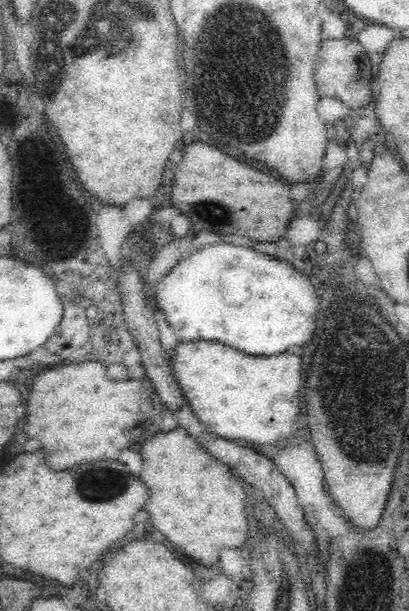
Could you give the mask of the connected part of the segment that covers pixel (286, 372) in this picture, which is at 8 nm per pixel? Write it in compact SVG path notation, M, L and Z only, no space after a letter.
M178 340L167 353L169 368L178 384L186 403L206 431L226 439L236 438L244 442L268 445L284 438L294 437L300 425L300 381L302 363L298 355L284 350L275 354L247 354L239 349L214 340Z

